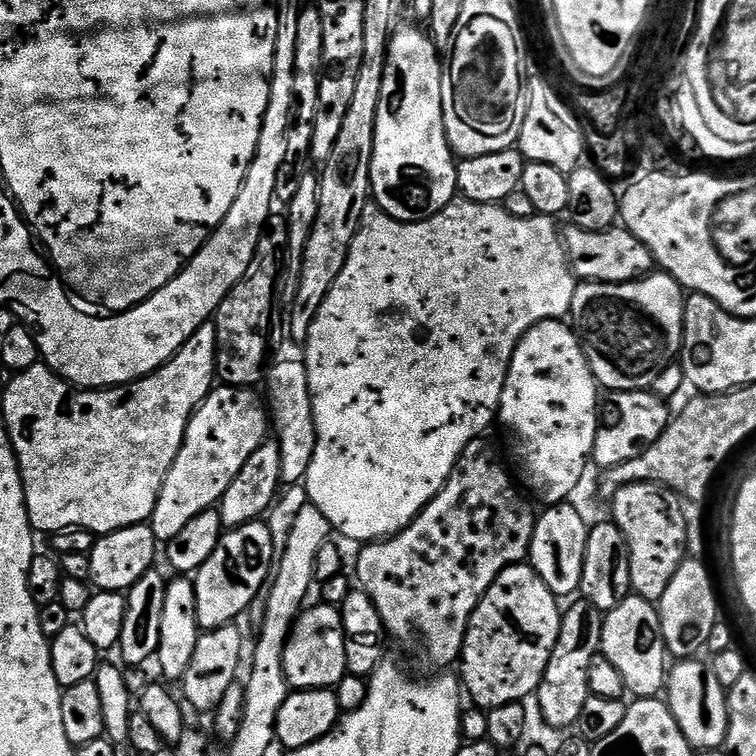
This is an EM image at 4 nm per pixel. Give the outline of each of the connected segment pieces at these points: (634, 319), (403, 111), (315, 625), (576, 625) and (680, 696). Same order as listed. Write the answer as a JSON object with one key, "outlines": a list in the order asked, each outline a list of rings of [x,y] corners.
{"outlines":[[[[663,270],[653,271],[642,280],[629,280],[626,284],[577,283],[570,324],[584,347],[590,370],[601,389],[608,388],[609,393],[651,389],[658,374],[677,363],[680,347],[684,345],[685,299],[685,289]]],[[[397,27],[388,43],[386,74],[382,78],[382,98],[378,102],[374,154],[370,162],[371,199],[387,216],[402,222],[418,222],[430,218],[458,196],[457,161],[444,129],[442,90],[446,87],[446,72],[442,67],[441,53],[436,51],[436,43],[423,27],[420,28]]],[[[316,602],[316,605],[305,607],[300,615],[296,617],[295,624],[288,634],[288,641],[284,646],[284,673],[288,679],[289,685],[293,689],[302,688],[331,688],[335,689],[342,678],[349,675],[346,666],[346,638],[342,630],[342,618],[340,617],[339,607]]],[[[580,598],[577,601],[563,609],[554,654],[550,654],[546,674],[534,693],[535,699],[540,699],[540,712],[545,722],[552,728],[571,729],[576,725],[590,695],[590,662],[601,655],[605,613],[598,611],[589,600]]],[[[684,658],[676,662],[673,668],[671,665],[666,676],[666,703],[674,714],[686,742],[690,742],[693,749],[718,748],[720,750],[724,748],[728,729],[728,693],[718,682],[718,678],[714,678],[711,667],[705,661],[703,664],[700,658]]]]}

